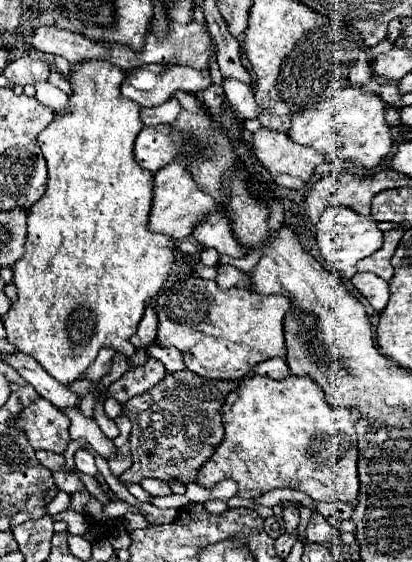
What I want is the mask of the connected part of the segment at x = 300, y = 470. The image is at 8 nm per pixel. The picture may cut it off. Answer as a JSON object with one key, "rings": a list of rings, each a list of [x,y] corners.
{"rings":[[[252,376],[252,378],[244,378],[242,380],[242,386],[232,392],[228,398],[226,398],[226,404],[224,404],[224,414],[222,414],[222,422],[224,422],[224,430],[226,430],[226,436],[222,440],[222,444],[216,448],[214,456],[198,470],[198,484],[206,486],[206,488],[212,488],[214,484],[218,484],[220,480],[234,480],[238,484],[238,494],[240,498],[248,498],[248,500],[254,500],[254,498],[260,498],[262,494],[270,492],[270,490],[276,490],[276,488],[292,488],[292,490],[300,490],[304,494],[308,494],[312,500],[340,500],[340,502],[348,502],[352,506],[358,504],[358,492],[360,492],[360,478],[358,478],[358,444],[356,444],[356,432],[354,432],[354,414],[346,408],[332,408],[324,396],[324,392],[318,388],[318,384],[312,380],[312,378],[298,378],[298,376],[288,376],[284,380],[272,380],[272,378],[266,378],[266,376]]]}

